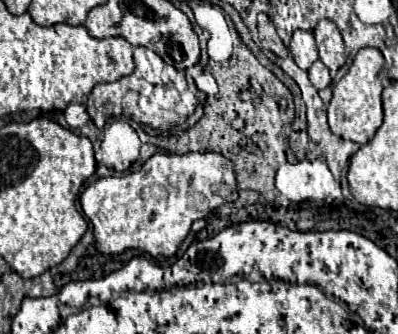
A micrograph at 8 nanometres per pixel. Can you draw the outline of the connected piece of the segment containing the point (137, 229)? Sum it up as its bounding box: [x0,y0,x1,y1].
[80,153,238,257]

